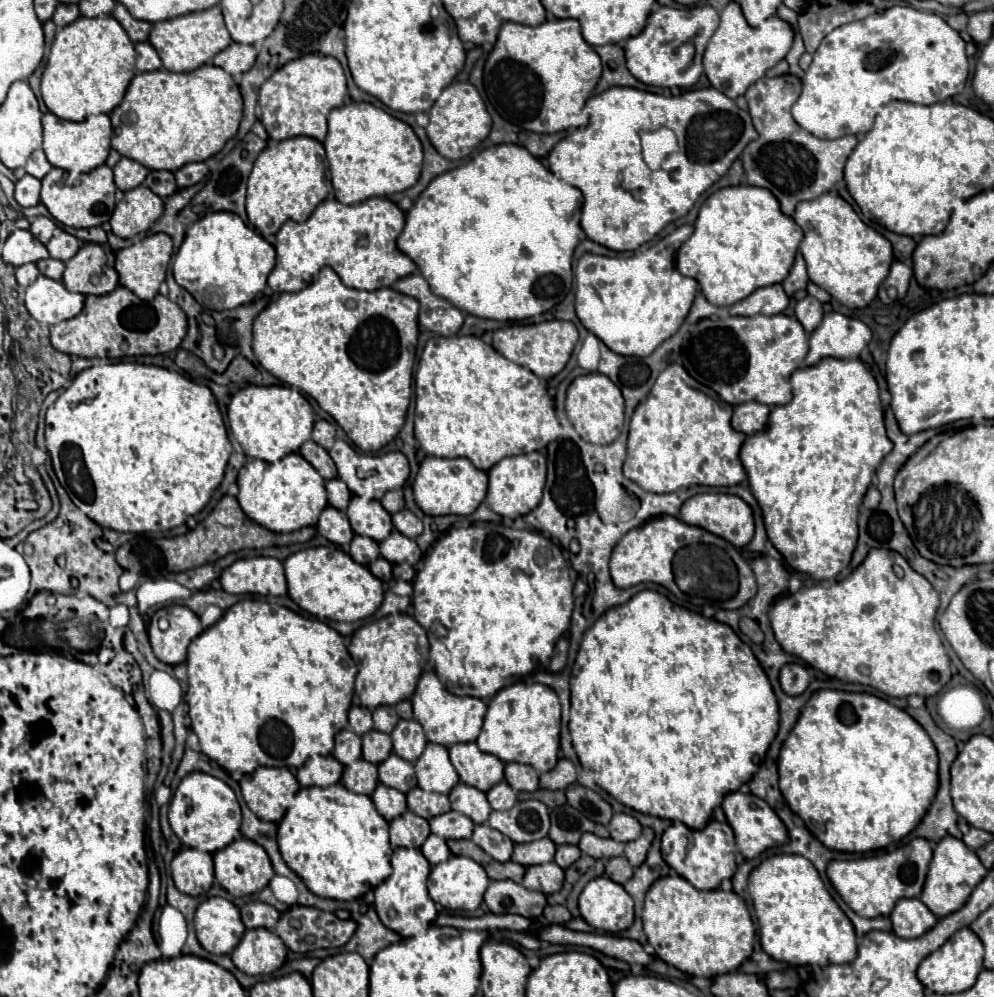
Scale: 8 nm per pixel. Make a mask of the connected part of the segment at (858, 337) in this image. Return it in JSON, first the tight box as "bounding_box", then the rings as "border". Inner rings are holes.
{"bounding_box":[806,312,872,366],"border":[[[838,312],[824,314],[822,324],[810,334],[810,352],[806,356],[806,364],[812,366],[826,356],[858,358],[870,340],[872,332],[864,322]]]}

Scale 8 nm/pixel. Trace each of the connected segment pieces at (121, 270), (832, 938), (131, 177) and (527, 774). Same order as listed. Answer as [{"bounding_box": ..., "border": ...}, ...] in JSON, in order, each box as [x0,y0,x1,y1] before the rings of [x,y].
[{"bounding_box":[116,234,172,300],"border":[[[152,234],[152,236],[146,236],[138,242],[134,242],[132,246],[128,248],[122,248],[116,252],[116,272],[120,276],[120,284],[126,286],[128,290],[132,290],[138,298],[142,300],[152,300],[160,288],[160,284],[164,282],[166,278],[166,268],[170,264],[170,258],[172,258],[172,238],[168,234]]]},{"bounding_box":[748,854,856,966],"border":[[[776,854],[766,858],[748,878],[748,892],[753,902],[760,944],[768,956],[792,966],[802,964],[840,964],[856,958],[856,934],[852,922],[840,910],[826,890],[816,868],[798,854]]]},{"bounding_box":[114,158,148,192],"border":[[[120,158],[118,164],[114,166],[114,182],[122,192],[140,186],[146,176],[148,176],[148,168],[144,168],[142,164],[130,158]]]},{"bounding_box":[504,762,538,792],"border":[[[518,762],[506,764],[504,780],[506,780],[514,790],[534,792],[534,790],[538,788],[538,772],[536,772],[532,766],[528,766],[528,764],[518,764]]]}]

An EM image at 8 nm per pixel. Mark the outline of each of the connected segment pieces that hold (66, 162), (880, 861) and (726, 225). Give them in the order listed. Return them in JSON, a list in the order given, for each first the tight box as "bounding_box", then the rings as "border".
[{"bounding_box":[40,112,112,172],"border":[[[48,112],[48,114],[44,114],[44,116],[40,116],[40,124],[42,117],[42,126],[44,126],[44,144],[40,144],[40,148],[42,145],[42,150],[46,152],[46,156],[48,156],[48,162],[52,164],[52,166],[56,166],[56,168],[64,168],[64,170],[78,170],[78,172],[90,172],[90,170],[94,170],[96,166],[100,166],[100,164],[104,164],[106,162],[106,158],[108,158],[108,152],[110,152],[110,134],[112,134],[112,128],[110,128],[110,118],[106,116],[106,114],[100,114],[100,116],[96,116],[94,120],[84,120],[84,122],[70,122],[70,120],[64,120],[64,118],[58,118],[58,116],[54,116],[52,112]]]},{"bounding_box":[828,838,932,918],"border":[[[914,838],[910,844],[896,848],[894,852],[884,852],[870,858],[856,860],[832,860],[828,864],[828,878],[842,900],[864,918],[888,916],[900,898],[920,896],[928,864],[932,858],[932,848],[926,838]]]},{"bounding_box":[676,186,802,306],"border":[[[728,186],[712,194],[700,208],[698,218],[694,222],[694,234],[678,250],[676,266],[680,274],[698,280],[710,304],[732,306],[760,286],[782,282],[792,268],[800,240],[802,240],[800,226],[790,216],[782,214],[780,204],[776,202],[770,190],[756,186]]]}]

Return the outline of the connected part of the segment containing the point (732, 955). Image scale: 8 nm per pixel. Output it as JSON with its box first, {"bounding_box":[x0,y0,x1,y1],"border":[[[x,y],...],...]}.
{"bounding_box":[642,876,754,976],"border":[[[680,876],[658,878],[642,910],[643,929],[654,954],[692,976],[714,976],[736,970],[752,954],[754,922],[746,902],[736,892],[696,890]]]}

